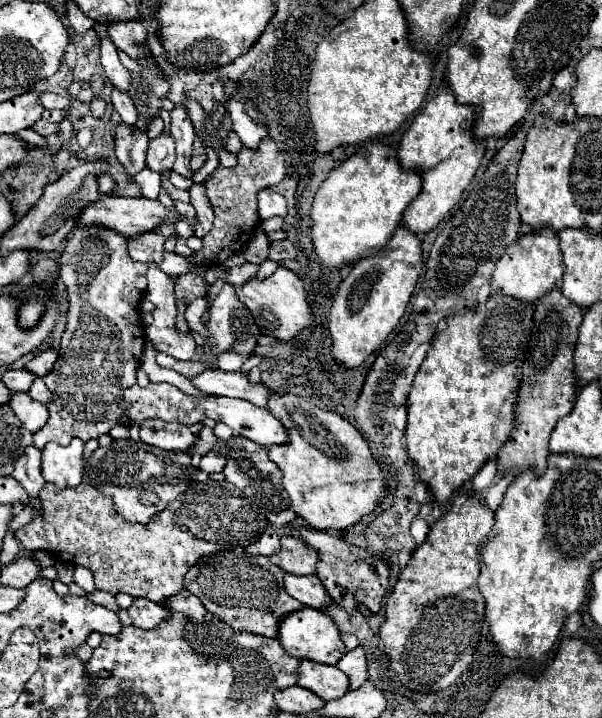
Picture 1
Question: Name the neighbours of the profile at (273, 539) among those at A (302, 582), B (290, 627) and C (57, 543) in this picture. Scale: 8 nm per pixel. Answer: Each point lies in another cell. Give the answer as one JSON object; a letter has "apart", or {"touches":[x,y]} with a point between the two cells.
{"A":"apart","B":"apart","C":{"touches":[258,538]}}

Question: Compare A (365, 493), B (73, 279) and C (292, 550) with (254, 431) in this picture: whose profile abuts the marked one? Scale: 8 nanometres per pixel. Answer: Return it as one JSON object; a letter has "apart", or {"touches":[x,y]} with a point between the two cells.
{"A":{"touches":[283,428]},"B":{"touches":[121,399]},"C":"apart"}

